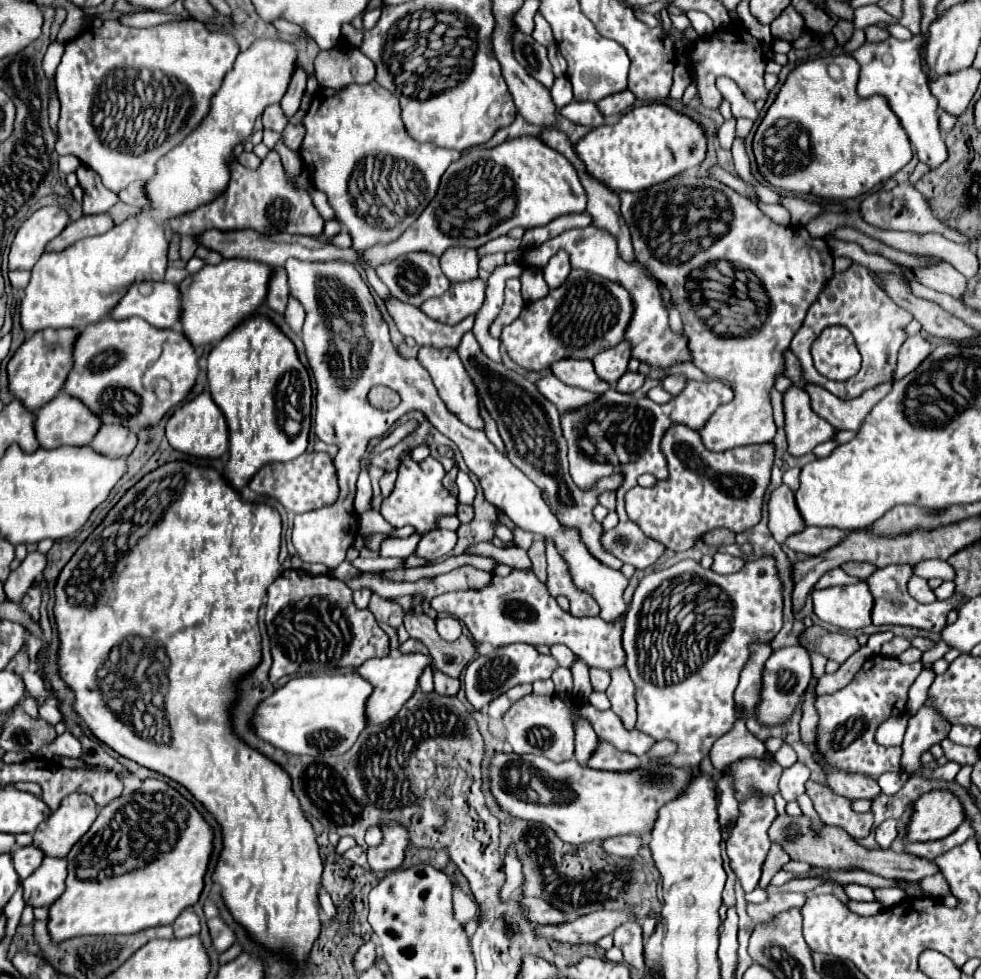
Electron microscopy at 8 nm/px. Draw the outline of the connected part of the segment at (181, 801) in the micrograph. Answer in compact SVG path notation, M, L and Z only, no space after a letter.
M143 782L139 790L121 794L101 808L89 832L67 854L67 888L49 908L49 932L55 942L87 934L135 934L145 928L173 924L189 906L197 904L205 886L205 872L213 852L213 828L201 812L167 782Z

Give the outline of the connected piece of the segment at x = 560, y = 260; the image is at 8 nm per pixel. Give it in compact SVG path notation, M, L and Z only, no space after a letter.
M559 250L551 260L549 264L543 268L543 276L545 276L545 282L547 286L553 290L557 286L561 286L565 282L565 278L569 276L571 272L571 266L569 266L569 258L565 254L565 250Z

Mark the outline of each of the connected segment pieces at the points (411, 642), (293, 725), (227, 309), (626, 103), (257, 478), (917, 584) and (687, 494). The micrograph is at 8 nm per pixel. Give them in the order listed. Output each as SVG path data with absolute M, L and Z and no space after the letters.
M409 638L407 641L402 643L399 647L399 651L403 654L405 653L422 653L429 656L429 651L427 647L420 641Z
M353 669L294 674L285 686L265 698L253 718L257 734L289 754L341 756L367 728L367 698L373 686Z
M221 260L219 264L203 266L197 274L187 276L179 290L183 294L183 312L181 326L193 346L217 342L225 338L235 326L253 316L257 308L265 302L269 280L273 276L273 268L253 260Z
M623 90L623 92L611 94L611 96L605 96L603 100L599 100L597 108L601 114L605 114L605 118L613 118L613 116L627 112L633 104L635 104L633 94L629 90Z
M305 452L293 462L265 466L265 470L259 470L253 476L253 480L249 482L249 488L257 496L277 498L285 506L285 510L291 510L295 514L331 506L337 500L337 478L333 470L333 460L323 452Z
M917 576L909 578L909 582L907 582L907 590L909 590L909 594L911 594L917 602L921 602L921 604L935 602L935 594L933 594L933 590L929 588L927 580L923 580L923 578L917 578Z
M671 426L663 438L663 452L669 462L669 478L659 480L651 488L635 486L625 494L625 510L629 518L657 542L665 544L673 552L685 552L695 546L703 538L703 534L713 532L717 528L727 528L731 532L745 532L753 528L761 520L763 494L769 484L771 466L773 466L773 444L751 444L743 448L733 448L727 452L709 452L701 446L701 438L695 430L687 426Z

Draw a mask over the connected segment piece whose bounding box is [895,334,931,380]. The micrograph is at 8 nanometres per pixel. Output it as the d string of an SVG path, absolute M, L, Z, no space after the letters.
M921 334L911 336L909 340L905 340L901 350L899 350L895 380L901 380L907 374L911 374L929 354L931 354L931 344Z

